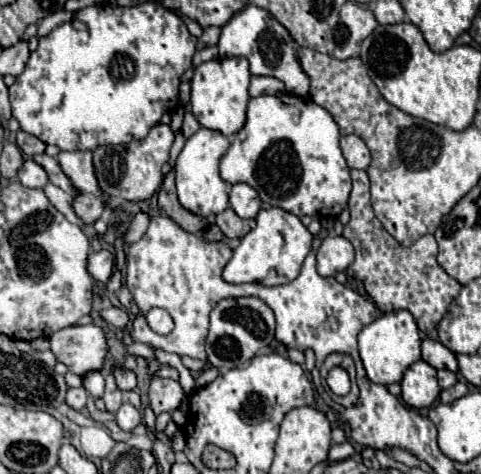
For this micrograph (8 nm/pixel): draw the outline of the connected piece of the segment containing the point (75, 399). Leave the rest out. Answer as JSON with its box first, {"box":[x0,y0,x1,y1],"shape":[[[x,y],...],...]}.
{"box":[65,388,87,410],"shape":[[[69,388],[67,396],[65,396],[67,406],[71,406],[73,410],[83,410],[85,402],[87,402],[87,392],[85,388]]]}

